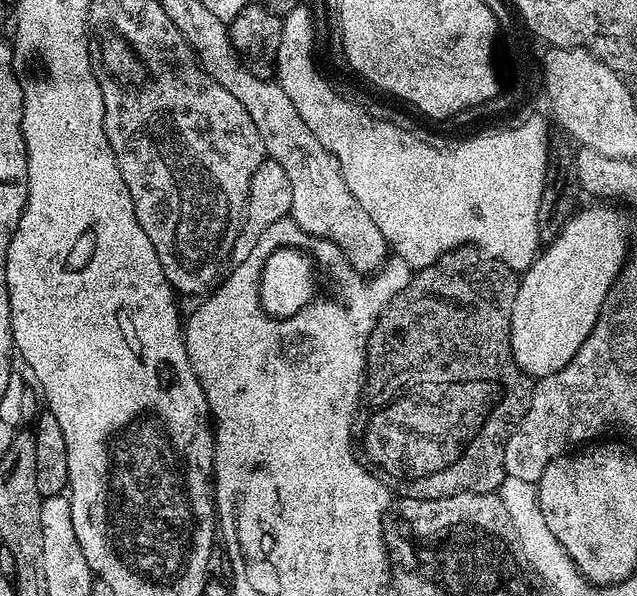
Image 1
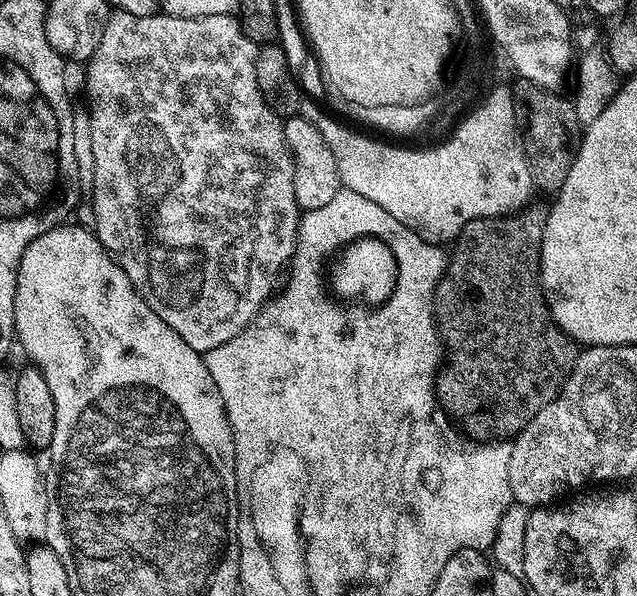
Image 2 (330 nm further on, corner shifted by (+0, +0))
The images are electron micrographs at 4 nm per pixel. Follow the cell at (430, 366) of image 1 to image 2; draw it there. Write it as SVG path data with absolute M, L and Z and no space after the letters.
M529 203L518 212L506 216L487 216L481 220L466 222L466 226L457 234L450 251L447 253L448 264L444 267L444 277L436 283L436 292L432 295L434 305L434 323L440 334L440 342L446 353L446 363L439 369L434 380L434 391L437 401L441 405L448 404L448 408L456 416L468 416L472 424L476 424L476 440L480 442L508 442L515 438L519 432L528 425L530 418L538 414L549 404L560 391L564 380L574 370L578 345L571 336L567 336L563 330L552 320L547 302L544 301L544 292L540 289L540 243L546 226L548 208L545 205Z

